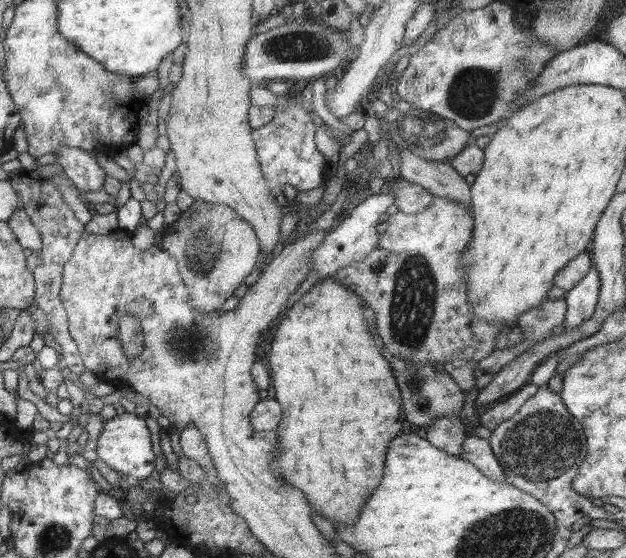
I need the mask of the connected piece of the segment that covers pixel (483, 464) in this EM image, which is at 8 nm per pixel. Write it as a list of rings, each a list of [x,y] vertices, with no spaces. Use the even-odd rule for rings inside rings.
[[[466,434],[464,443],[462,443],[462,455],[460,455],[460,458],[472,463],[477,470],[480,470],[484,476],[494,483],[507,481],[500,462],[492,453],[488,440],[484,440],[484,438]]]

